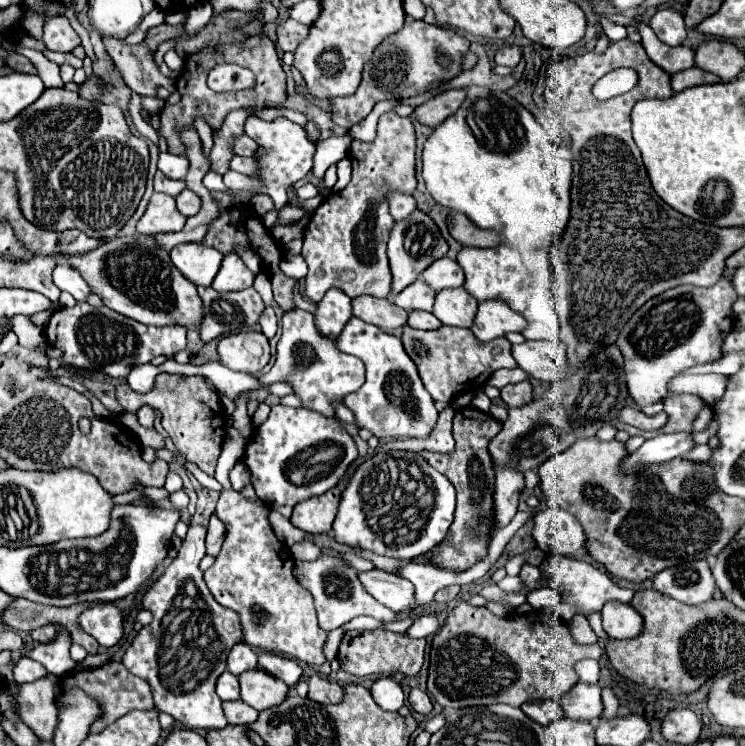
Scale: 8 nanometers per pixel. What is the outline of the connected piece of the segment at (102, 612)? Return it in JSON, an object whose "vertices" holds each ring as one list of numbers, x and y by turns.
{"vertices":[[100,602,86,608,78,616,78,626,104,648,116,646,124,636,122,610,112,602]]}

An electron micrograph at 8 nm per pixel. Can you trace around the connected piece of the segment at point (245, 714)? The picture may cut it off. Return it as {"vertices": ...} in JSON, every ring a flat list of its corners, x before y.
{"vertices":[[242,700,236,702,224,702,224,714,228,718,230,724,252,724,258,720,258,710,254,710,252,706,244,704]]}

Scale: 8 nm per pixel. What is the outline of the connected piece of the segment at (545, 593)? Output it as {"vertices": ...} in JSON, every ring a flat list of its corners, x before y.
{"vertices":[[538,588,530,594,530,606,534,608,554,608,560,602,560,594,552,588]]}

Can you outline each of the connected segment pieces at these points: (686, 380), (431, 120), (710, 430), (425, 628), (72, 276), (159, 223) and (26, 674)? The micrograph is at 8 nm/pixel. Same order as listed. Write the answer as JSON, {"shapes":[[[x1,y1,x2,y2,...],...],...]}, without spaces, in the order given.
{"shapes":[[[680,374,670,382,668,396,694,394,694,396,702,398,702,402,706,402,706,406,712,408,714,402,724,396,726,382,728,382,728,376,724,376,724,374,694,374,694,376]],[[452,88,452,90,446,90,434,98,430,98,428,102,424,102,422,106,418,106,414,110,414,116,420,124,424,126,438,126,442,120,446,120,464,100,464,90,460,88]],[[712,418,710,426,708,426,706,430,702,430,702,432,694,432,694,440,696,440,696,444,708,444,708,440,710,440,712,436,716,436,716,426,718,426,718,422]],[[424,616,424,618,418,618,404,634,408,638,426,638,426,636,438,632,438,628,440,628,440,624,438,624,436,616]],[[58,264,52,272,52,280,60,290,70,292,78,302,86,300,86,296,90,294,88,284,82,280,82,276,78,276,78,272,74,272,72,268,66,268,66,264]],[[152,194,150,204,144,212,144,216,138,220,136,230,140,234,166,234,166,232,178,232,184,228,186,218,174,208,174,198,168,194]],[[22,658,16,666,14,666,14,680,18,684,22,682,34,682,34,680,40,680,40,678,46,678,48,672,46,668,42,668,42,664,30,660,30,658]]]}

